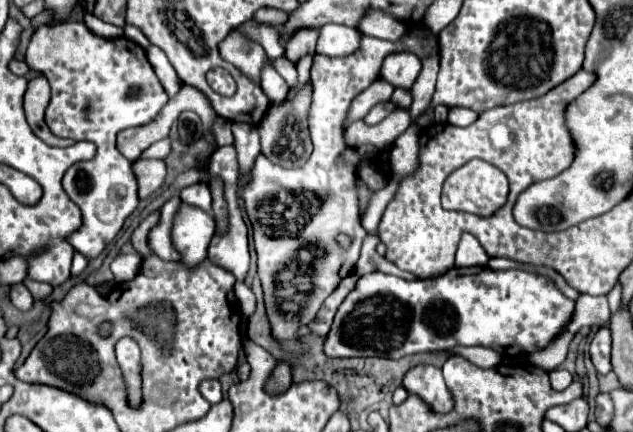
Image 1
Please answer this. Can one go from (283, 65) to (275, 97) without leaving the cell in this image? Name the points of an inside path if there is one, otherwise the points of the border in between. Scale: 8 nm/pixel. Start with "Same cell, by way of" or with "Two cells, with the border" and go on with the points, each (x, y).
Two cells, with the border (272, 62), (273, 68), (275, 68), (275, 70), (284, 78), (284, 81), (288, 86), (288, 91), (290, 92), (290, 94)

